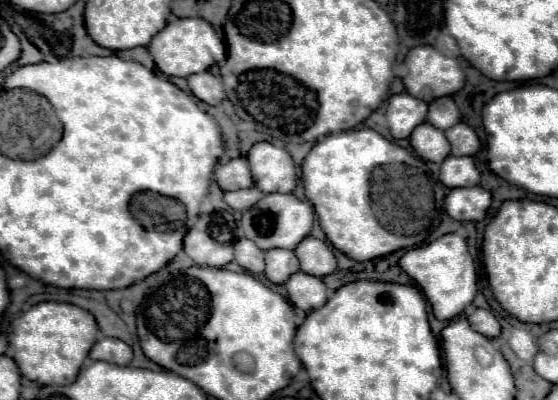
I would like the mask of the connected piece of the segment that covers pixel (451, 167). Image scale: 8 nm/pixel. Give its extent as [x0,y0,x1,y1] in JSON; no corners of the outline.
[439,156,479,188]

